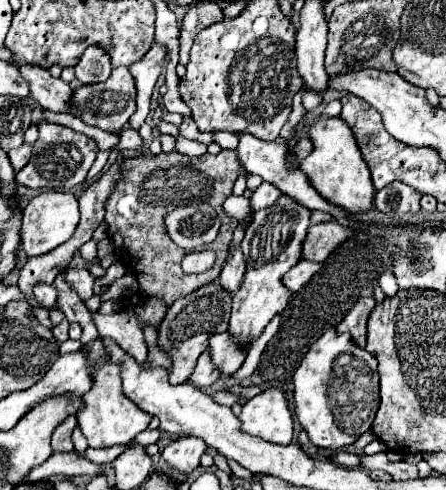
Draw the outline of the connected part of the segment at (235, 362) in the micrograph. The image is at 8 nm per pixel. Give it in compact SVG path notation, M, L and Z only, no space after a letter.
M225 331L209 339L209 351L211 351L215 367L221 369L225 375L233 375L243 365L249 347L237 345L235 339Z

